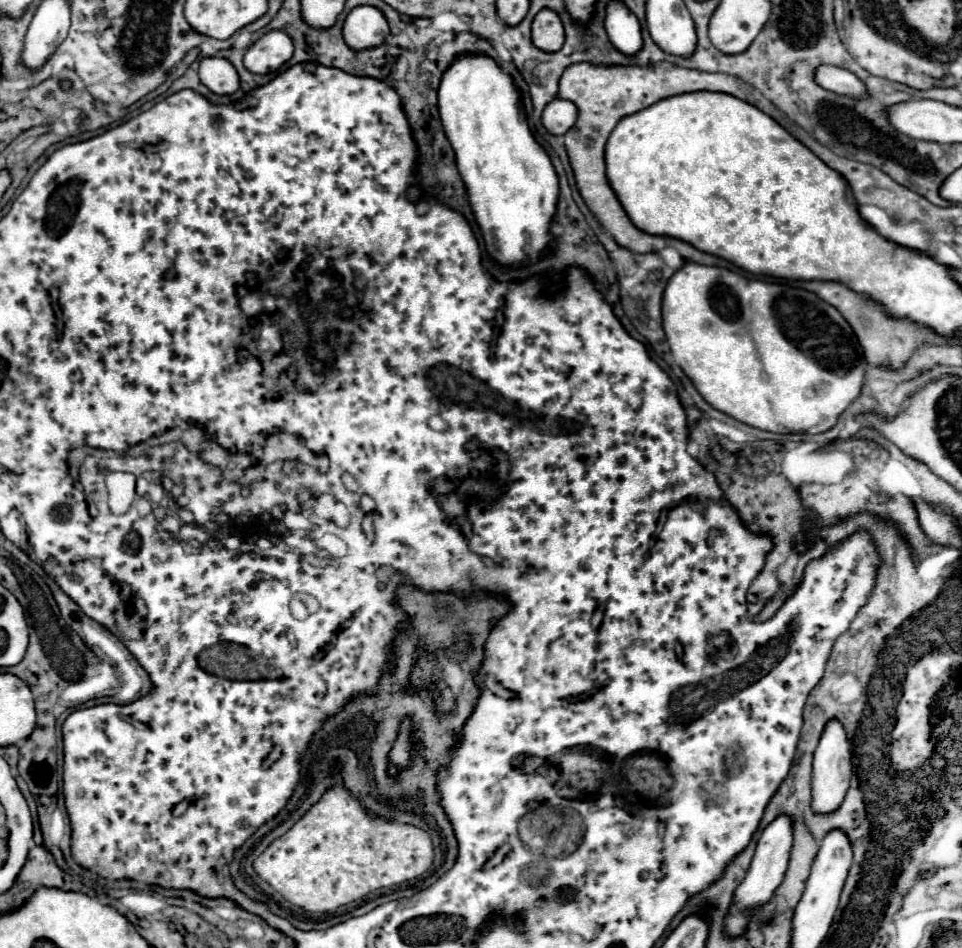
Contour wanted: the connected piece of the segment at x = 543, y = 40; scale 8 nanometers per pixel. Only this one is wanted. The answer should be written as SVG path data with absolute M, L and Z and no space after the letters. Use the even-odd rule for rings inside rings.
M540 10L532 22L532 42L544 52L558 52L564 44L564 28L556 12Z

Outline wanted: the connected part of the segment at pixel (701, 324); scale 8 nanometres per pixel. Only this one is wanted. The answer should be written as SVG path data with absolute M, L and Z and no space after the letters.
M686 262L664 290L662 318L670 352L700 396L712 408L758 430L826 432L864 386L868 362L854 330L834 306L802 288L748 280L726 268Z

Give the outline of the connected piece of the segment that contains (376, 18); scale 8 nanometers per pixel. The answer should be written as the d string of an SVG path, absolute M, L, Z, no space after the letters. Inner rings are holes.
M356 6L344 22L344 40L346 44L360 52L368 48L376 48L384 44L384 40L390 34L388 22L384 14L374 6Z

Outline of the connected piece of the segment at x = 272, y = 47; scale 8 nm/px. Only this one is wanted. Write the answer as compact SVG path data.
M272 30L246 50L244 66L254 74L268 74L288 62L292 58L292 50L290 38L278 30Z

